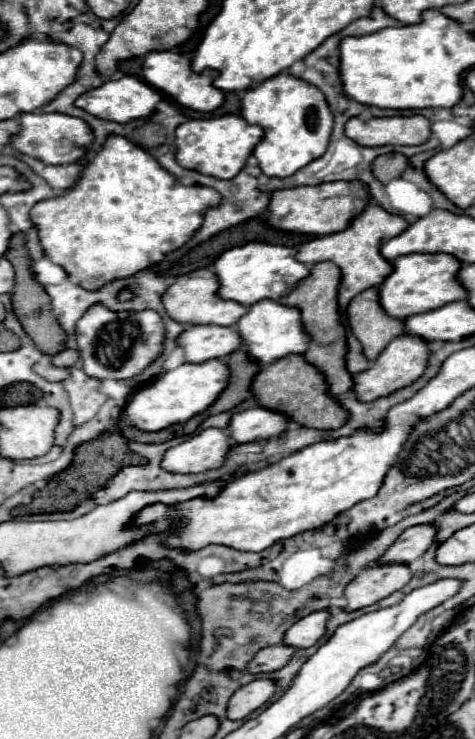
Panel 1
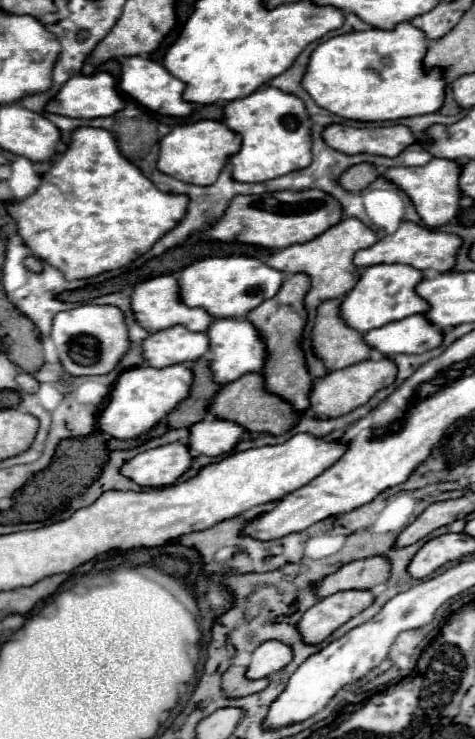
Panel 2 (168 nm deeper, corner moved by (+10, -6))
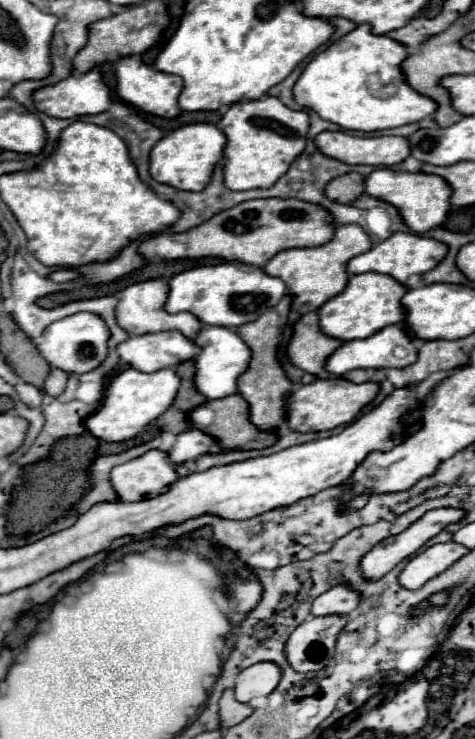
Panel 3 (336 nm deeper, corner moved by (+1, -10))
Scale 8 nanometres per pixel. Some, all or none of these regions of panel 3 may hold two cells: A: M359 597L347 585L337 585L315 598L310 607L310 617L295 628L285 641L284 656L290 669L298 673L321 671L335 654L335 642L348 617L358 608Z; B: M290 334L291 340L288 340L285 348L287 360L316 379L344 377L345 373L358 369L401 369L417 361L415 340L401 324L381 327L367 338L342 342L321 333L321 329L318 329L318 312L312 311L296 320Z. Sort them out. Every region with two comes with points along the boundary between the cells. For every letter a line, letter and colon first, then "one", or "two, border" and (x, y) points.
A: two, border (310, 616), (342, 616), (344, 614), (348, 616)
B: two, border (342, 343), (322, 364), (324, 369), (334, 376)

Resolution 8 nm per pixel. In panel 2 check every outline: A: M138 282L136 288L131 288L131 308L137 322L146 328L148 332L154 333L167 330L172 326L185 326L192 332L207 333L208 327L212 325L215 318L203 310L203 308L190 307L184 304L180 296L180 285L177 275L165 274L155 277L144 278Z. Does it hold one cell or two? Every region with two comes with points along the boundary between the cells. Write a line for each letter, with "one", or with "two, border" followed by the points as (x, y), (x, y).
A: one

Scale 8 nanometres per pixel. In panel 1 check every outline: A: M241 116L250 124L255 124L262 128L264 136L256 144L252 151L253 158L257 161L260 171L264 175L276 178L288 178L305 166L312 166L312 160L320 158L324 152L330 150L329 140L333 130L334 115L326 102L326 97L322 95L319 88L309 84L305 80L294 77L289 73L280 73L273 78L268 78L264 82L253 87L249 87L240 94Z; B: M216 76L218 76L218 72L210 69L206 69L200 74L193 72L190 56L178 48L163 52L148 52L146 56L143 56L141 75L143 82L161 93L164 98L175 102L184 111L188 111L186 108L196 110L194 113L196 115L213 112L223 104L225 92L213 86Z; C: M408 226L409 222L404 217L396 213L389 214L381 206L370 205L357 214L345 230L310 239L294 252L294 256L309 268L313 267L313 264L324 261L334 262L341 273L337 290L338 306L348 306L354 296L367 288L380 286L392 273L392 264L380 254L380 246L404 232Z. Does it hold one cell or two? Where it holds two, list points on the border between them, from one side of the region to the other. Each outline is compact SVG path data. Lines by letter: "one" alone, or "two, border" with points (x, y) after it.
A: one
B: one
C: one

